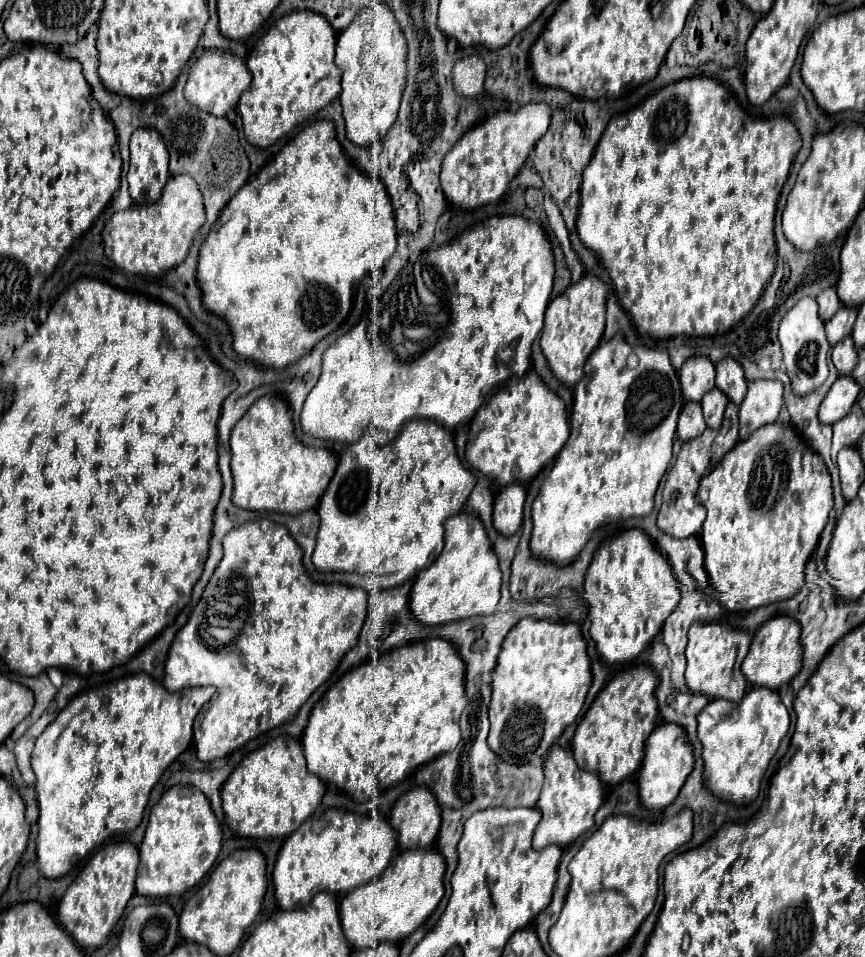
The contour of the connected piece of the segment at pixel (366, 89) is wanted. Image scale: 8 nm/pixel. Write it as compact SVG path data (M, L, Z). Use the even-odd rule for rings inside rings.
M387 4L363 8L339 34L335 64L343 70L341 104L347 138L357 146L371 146L393 126L407 80L407 42Z

